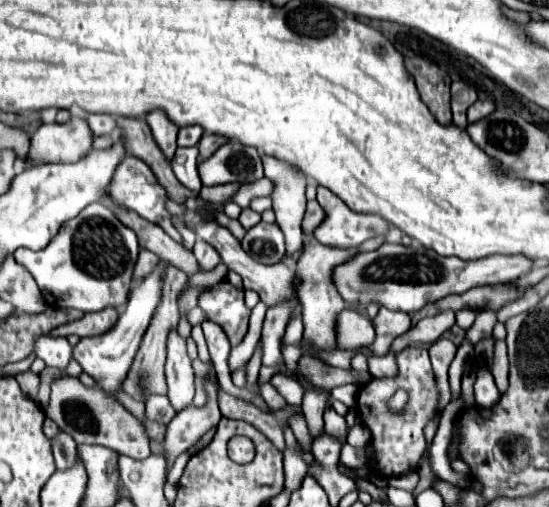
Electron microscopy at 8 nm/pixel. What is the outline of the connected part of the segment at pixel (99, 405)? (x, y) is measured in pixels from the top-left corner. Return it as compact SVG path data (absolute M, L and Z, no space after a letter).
M72 376L56 378L50 388L52 394L46 414L78 444L100 444L136 460L150 456L148 436L144 434L142 424L116 398L108 396L106 392L100 392L98 388L88 388Z

